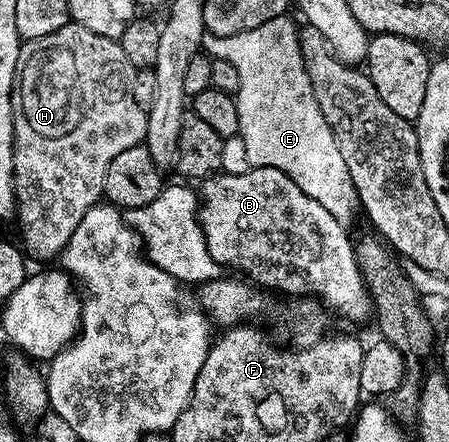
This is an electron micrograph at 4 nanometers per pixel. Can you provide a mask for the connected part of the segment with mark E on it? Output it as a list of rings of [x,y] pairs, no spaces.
[[[288,16],[266,20],[264,24],[232,36],[204,35],[203,49],[212,58],[230,60],[234,68],[238,68],[240,87],[234,95],[238,108],[239,135],[246,144],[247,159],[251,167],[265,166],[278,168],[306,192],[306,196],[314,196],[338,224],[346,228],[358,218],[358,199],[356,189],[350,180],[350,172],[346,168],[346,160],[342,160],[342,152],[338,152],[338,144],[330,132],[330,124],[322,116],[322,108],[318,108],[318,100],[314,100],[314,88],[310,88],[310,76],[306,76],[306,68],[302,64],[300,45],[298,44],[298,26]]]

